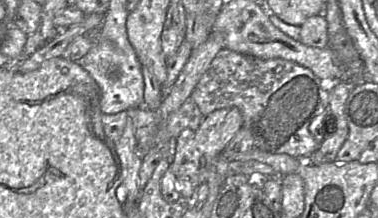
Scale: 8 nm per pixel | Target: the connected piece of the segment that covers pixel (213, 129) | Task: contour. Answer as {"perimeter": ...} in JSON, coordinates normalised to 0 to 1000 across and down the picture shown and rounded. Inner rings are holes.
{"perimeter":[[[630,495],[577,500],[548,528],[513,601],[513,642],[537,752],[579,716],[590,679],[640,587],[643,537]]]}

